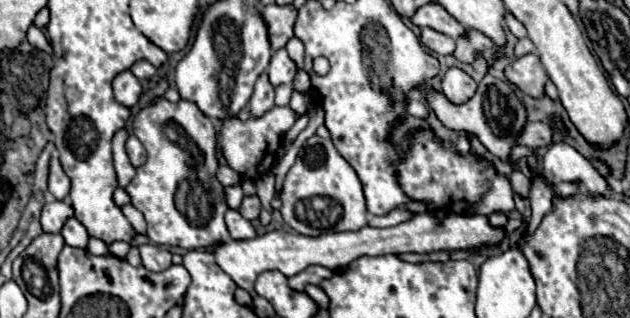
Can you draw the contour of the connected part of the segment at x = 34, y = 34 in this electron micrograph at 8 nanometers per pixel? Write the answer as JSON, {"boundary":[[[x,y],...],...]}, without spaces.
{"boundary":[[[30,26],[30,30],[28,30],[26,38],[28,38],[28,42],[30,42],[34,48],[38,48],[38,50],[44,50],[44,52],[52,54],[52,46],[50,46],[50,42],[46,40],[46,36],[44,36],[36,26]]]}

